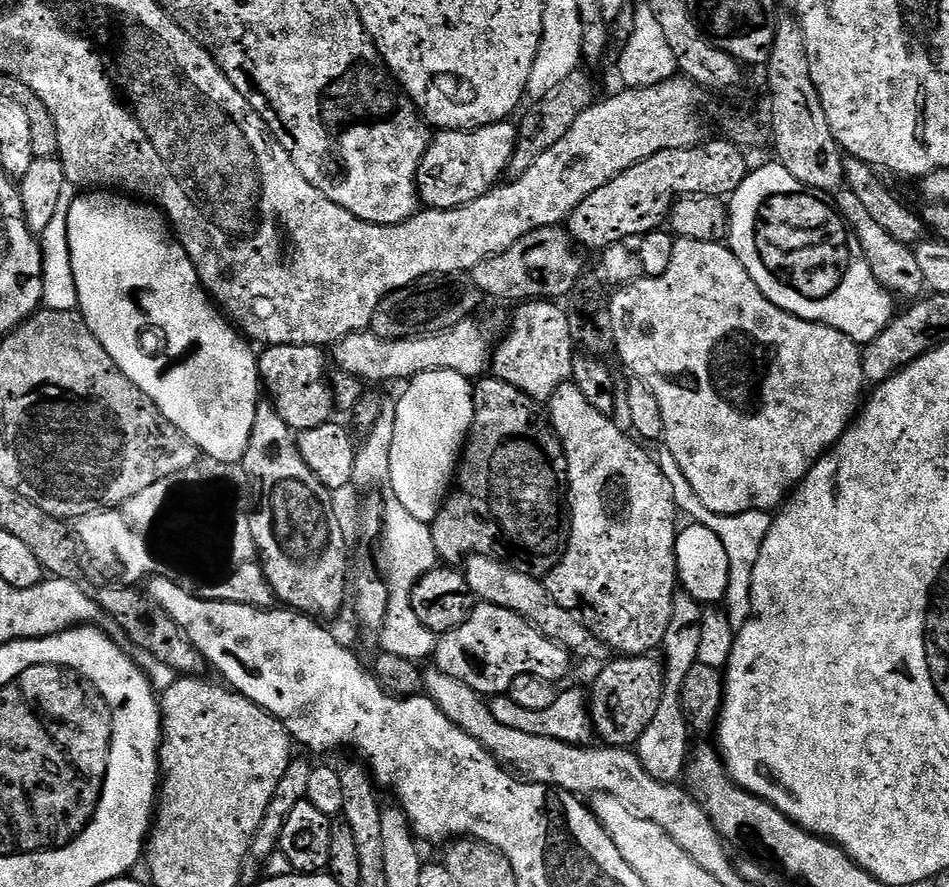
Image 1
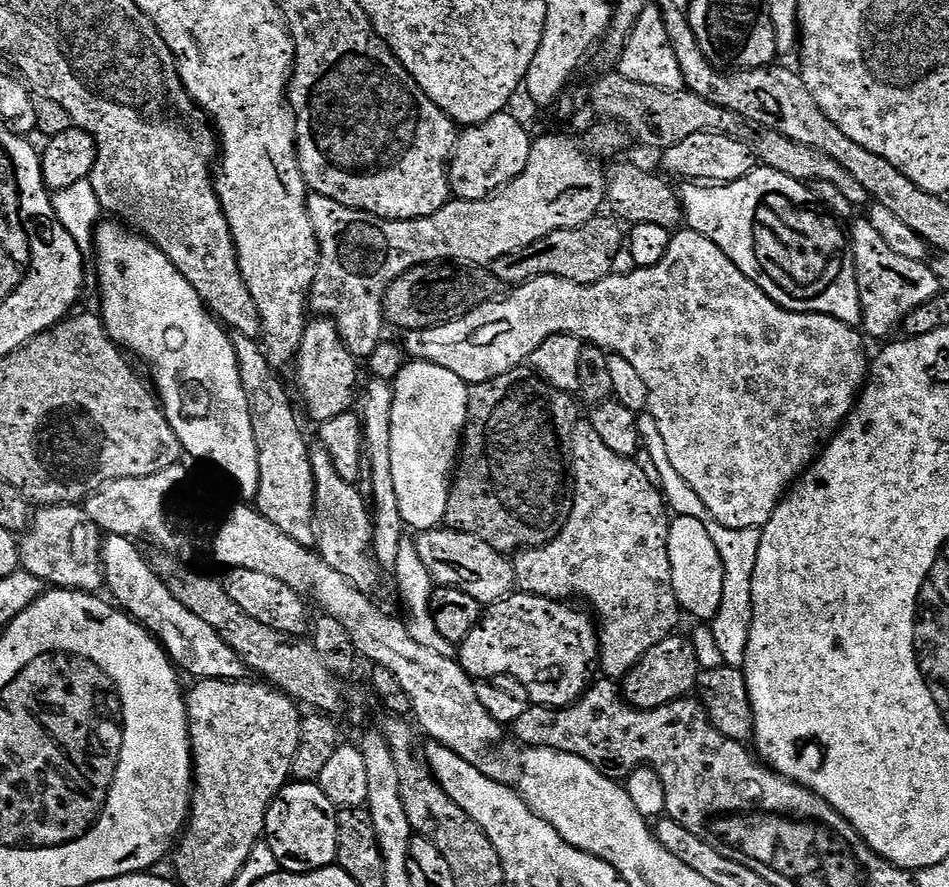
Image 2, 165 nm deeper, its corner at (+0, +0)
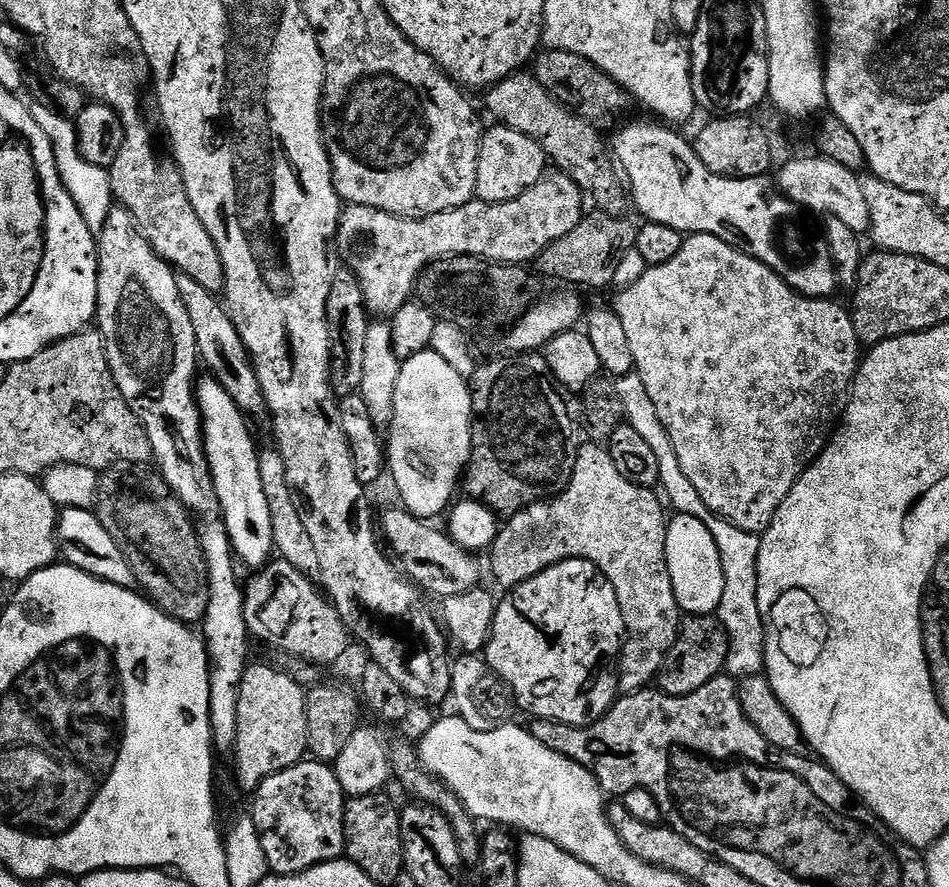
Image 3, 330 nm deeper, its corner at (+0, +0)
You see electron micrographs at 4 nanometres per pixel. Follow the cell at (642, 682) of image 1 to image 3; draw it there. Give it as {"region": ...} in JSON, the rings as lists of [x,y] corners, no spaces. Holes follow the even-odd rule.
{"region":[[[719,615],[688,616],[683,621],[676,644],[669,650],[658,677],[659,691],[668,696],[685,696],[702,690],[706,682],[725,671],[724,663],[728,653],[728,635]]]}

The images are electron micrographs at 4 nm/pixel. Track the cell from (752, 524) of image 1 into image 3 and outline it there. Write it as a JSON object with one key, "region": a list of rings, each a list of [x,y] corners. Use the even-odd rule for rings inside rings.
{"region":[[[637,372],[619,377],[615,381],[618,397],[624,407],[626,424],[633,427],[638,435],[654,450],[658,458],[659,487],[664,488],[663,495],[668,495],[667,503],[676,507],[675,511],[681,516],[698,518],[714,534],[714,546],[718,546],[718,558],[722,558],[722,602],[718,615],[722,626],[728,635],[728,653],[724,663],[727,675],[733,678],[746,676],[759,676],[764,672],[764,623],[762,614],[758,610],[758,550],[760,549],[760,536],[754,532],[738,530],[730,522],[716,516],[702,502],[698,490],[690,486],[690,478],[682,474],[682,466],[678,466],[678,454],[674,454],[674,446],[658,418],[658,410],[654,410],[654,402],[650,402],[650,394]]]}

